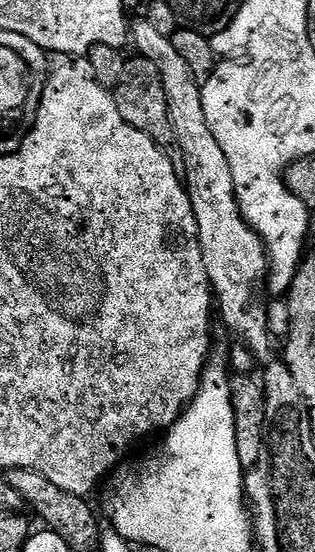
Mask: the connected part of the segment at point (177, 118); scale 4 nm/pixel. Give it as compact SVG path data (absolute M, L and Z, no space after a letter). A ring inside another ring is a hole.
M147 19L133 24L130 29L130 41L137 45L139 56L150 59L158 67L162 75L162 87L166 87L166 103L170 103L170 119L174 123L176 142L184 156L186 171L182 175L183 184L188 191L188 198L194 207L194 219L198 219L198 235L202 243L202 263L206 263L206 275L212 284L215 304L218 313L224 316L224 321L244 340L244 345L258 360L268 363L273 360L272 344L274 338L268 329L268 319L265 302L256 298L256 288L261 288L262 278L268 273L268 252L258 234L246 223L240 210L240 204L234 191L234 175L230 175L230 163L226 163L226 155L222 147L218 147L218 139L214 139L214 131L210 131L210 123L206 123L206 111L202 111L201 82L186 67L182 55L174 51L171 37L161 35Z

